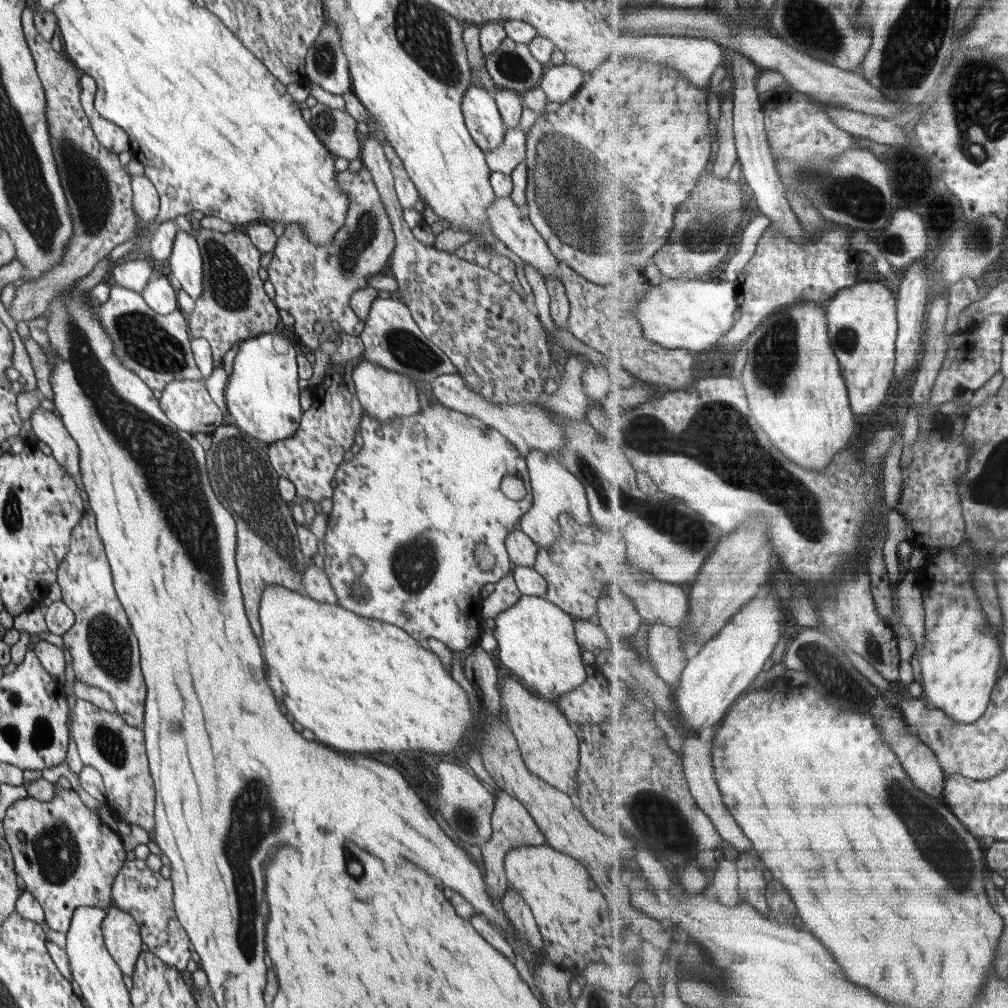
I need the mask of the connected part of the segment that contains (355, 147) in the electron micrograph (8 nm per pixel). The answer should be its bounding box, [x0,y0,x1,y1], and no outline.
[308,103,360,161]

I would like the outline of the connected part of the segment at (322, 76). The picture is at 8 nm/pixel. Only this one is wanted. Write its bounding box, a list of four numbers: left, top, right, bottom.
[305,21,352,94]

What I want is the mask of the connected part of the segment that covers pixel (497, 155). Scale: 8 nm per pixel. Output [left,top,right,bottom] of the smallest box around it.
[484,127,526,175]

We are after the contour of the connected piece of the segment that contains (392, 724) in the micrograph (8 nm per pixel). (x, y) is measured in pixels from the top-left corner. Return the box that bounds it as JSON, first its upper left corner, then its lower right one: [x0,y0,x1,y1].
[259,584,481,756]

